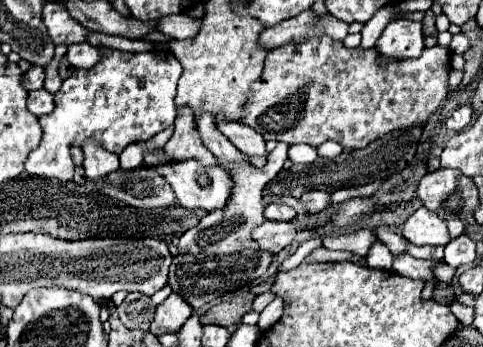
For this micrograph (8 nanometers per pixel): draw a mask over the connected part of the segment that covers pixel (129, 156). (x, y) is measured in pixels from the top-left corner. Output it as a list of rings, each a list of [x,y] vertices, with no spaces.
[[[168,127],[168,129],[160,131],[158,135],[154,135],[154,137],[148,139],[148,141],[132,143],[130,147],[126,147],[126,149],[118,155],[118,157],[120,157],[120,167],[122,167],[122,169],[136,169],[136,167],[140,167],[140,165],[142,165],[142,159],[144,159],[144,153],[146,153],[146,151],[154,151],[154,149],[158,149],[158,147],[164,147],[166,141],[170,139],[172,131],[174,131],[174,129]]]

